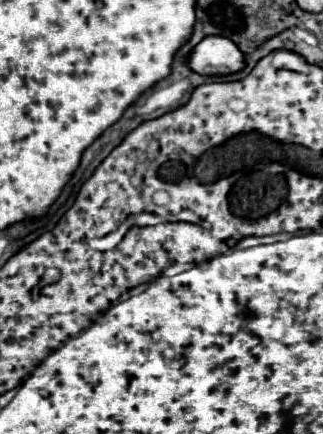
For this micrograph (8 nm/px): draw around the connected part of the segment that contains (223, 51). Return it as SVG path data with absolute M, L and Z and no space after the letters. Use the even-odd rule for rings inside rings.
M206 37L190 55L190 69L200 75L230 75L246 67L246 55L228 37Z

